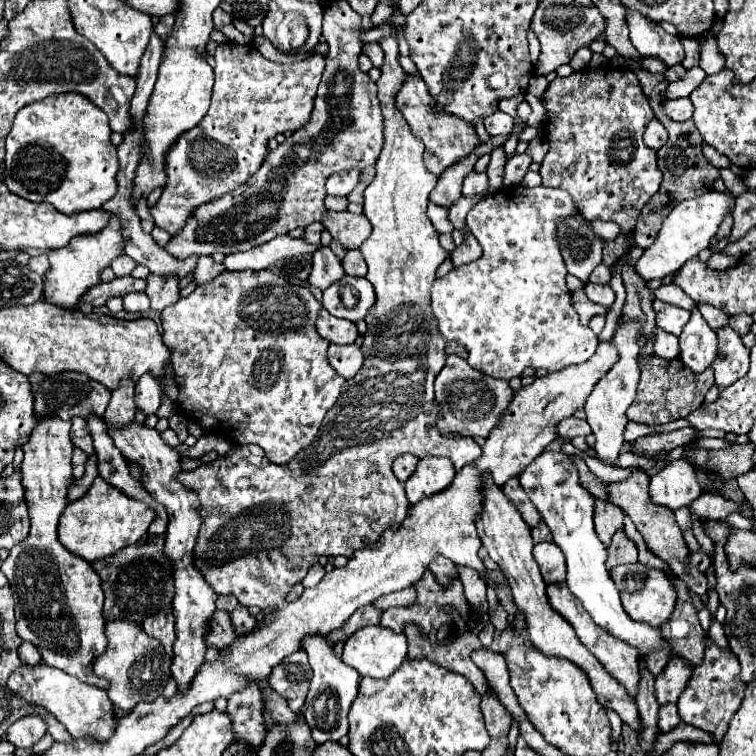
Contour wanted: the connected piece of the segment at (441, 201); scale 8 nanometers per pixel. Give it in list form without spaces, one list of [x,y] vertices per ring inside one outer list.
[[[494,136],[494,138],[490,138],[488,142],[480,144],[480,148],[474,150],[474,154],[470,154],[470,156],[464,158],[462,162],[456,162],[452,168],[448,168],[448,170],[444,172],[444,176],[438,178],[434,190],[430,193],[429,200],[448,210],[448,208],[462,196],[462,180],[464,180],[464,176],[468,176],[468,174],[472,172],[476,160],[478,160],[482,154],[492,152],[496,146],[504,144],[506,140],[508,140],[508,136]]]

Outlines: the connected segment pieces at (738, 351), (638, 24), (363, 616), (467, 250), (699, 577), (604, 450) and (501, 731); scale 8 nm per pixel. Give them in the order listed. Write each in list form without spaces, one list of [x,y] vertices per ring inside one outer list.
[[[730,326],[718,328],[718,342],[720,348],[712,368],[714,368],[716,386],[726,388],[748,372],[750,350],[742,344],[740,334],[736,334]]]
[[[628,12],[626,20],[630,28],[630,40],[642,56],[656,56],[666,66],[682,64],[684,48],[678,36],[668,34],[658,22],[646,20],[646,16],[640,12]]]
[[[374,604],[362,606],[362,608],[358,608],[358,610],[350,616],[350,620],[348,620],[342,628],[338,628],[336,632],[330,632],[330,634],[328,634],[328,640],[330,640],[332,644],[336,644],[338,640],[344,640],[344,638],[352,636],[356,630],[360,630],[360,628],[364,628],[364,626],[378,624],[380,616],[382,616],[382,610],[380,610],[378,606],[374,606]]]
[[[466,228],[464,232],[464,242],[450,254],[454,266],[466,264],[466,262],[474,262],[478,256],[482,256],[482,246],[478,244],[478,240],[474,240],[472,232]]]
[[[638,470],[638,472],[634,472],[628,480],[622,480],[622,482],[612,482],[612,484],[608,484],[608,490],[610,490],[610,502],[612,504],[616,504],[616,506],[620,506],[630,518],[632,518],[632,522],[636,524],[636,528],[638,528],[638,532],[644,536],[644,542],[646,542],[646,546],[648,546],[648,550],[652,552],[652,554],[656,554],[660,560],[664,560],[670,568],[672,568],[672,572],[680,578],[680,580],[684,580],[686,584],[688,584],[688,588],[692,590],[692,592],[696,592],[696,594],[706,594],[706,576],[696,568],[696,566],[692,566],[688,560],[690,560],[690,550],[688,550],[688,546],[686,546],[686,542],[684,542],[684,538],[682,538],[682,530],[680,530],[680,526],[676,524],[676,520],[674,520],[674,512],[670,510],[670,508],[662,508],[662,506],[656,506],[652,500],[650,500],[650,496],[648,496],[648,482],[650,482],[650,476],[646,474],[646,472],[642,472],[642,470]]]
[[[624,322],[620,324],[620,328],[616,330],[612,344],[618,348],[620,352],[620,360],[614,364],[614,368],[596,384],[594,392],[590,394],[588,402],[586,402],[586,414],[588,414],[588,424],[592,428],[592,434],[596,436],[596,444],[594,444],[594,452],[596,458],[604,464],[614,466],[614,462],[618,460],[622,448],[624,448],[624,428],[628,424],[626,418],[626,410],[628,406],[634,402],[636,398],[636,386],[640,382],[640,368],[638,368],[638,324],[636,322]]]
[[[488,686],[488,692],[486,696],[482,696],[482,702],[480,702],[480,710],[484,714],[484,722],[486,722],[486,730],[490,734],[490,738],[502,738],[508,734],[510,730],[510,722],[512,722],[512,716],[510,712],[502,706],[498,694]]]

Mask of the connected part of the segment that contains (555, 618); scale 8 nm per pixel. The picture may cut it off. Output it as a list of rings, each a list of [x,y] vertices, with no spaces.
[[[486,488],[484,494],[484,512],[476,522],[478,528],[478,536],[482,540],[482,544],[486,546],[490,558],[500,566],[502,574],[506,576],[510,588],[512,588],[512,596],[518,604],[518,608],[526,614],[526,622],[528,622],[528,634],[532,638],[532,642],[548,656],[560,656],[566,658],[570,662],[574,662],[576,666],[580,666],[588,678],[590,684],[598,696],[598,702],[602,706],[612,708],[614,712],[618,712],[618,716],[622,718],[624,724],[628,724],[632,730],[638,728],[638,706],[634,702],[634,698],[620,688],[620,684],[616,684],[616,680],[606,672],[606,668],[602,668],[602,664],[598,662],[598,658],[578,640],[574,628],[556,612],[550,608],[548,598],[546,598],[546,582],[540,576],[540,568],[532,556],[532,536],[530,536],[530,526],[522,520],[520,512],[514,508],[514,504],[498,490],[498,488]]]

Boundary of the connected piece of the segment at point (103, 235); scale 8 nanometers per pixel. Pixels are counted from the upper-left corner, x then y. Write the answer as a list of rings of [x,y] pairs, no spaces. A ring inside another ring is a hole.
[[[110,214],[110,224],[94,234],[94,236],[76,236],[74,240],[70,240],[70,244],[66,248],[60,250],[50,250],[48,258],[50,258],[50,270],[44,276],[44,296],[50,304],[56,304],[60,308],[72,310],[76,308],[80,296],[100,284],[100,276],[98,272],[106,266],[110,266],[110,262],[114,258],[118,258],[124,252],[124,238],[122,238],[122,226],[118,222],[118,218],[114,214]]]

